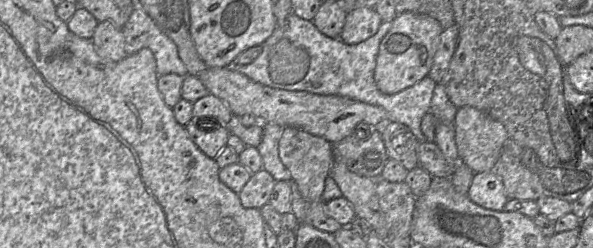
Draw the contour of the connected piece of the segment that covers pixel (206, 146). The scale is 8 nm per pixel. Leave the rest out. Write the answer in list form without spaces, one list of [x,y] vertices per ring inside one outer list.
[[[192,117],[184,127],[196,146],[210,158],[216,158],[227,146],[230,131],[222,125],[217,126],[215,120]]]

